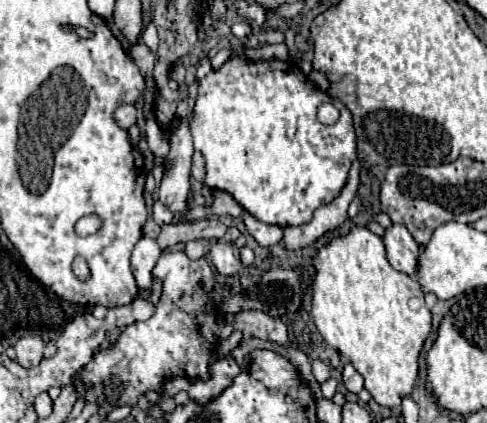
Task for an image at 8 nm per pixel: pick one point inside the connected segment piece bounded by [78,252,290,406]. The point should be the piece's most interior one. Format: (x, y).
(182, 336)

